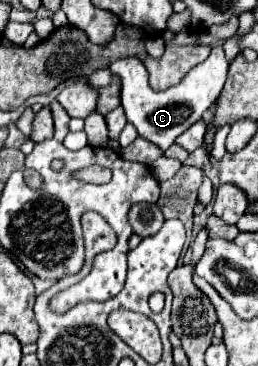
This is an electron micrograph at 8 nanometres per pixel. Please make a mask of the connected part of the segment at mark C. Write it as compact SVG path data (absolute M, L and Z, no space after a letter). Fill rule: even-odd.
M211 47L211 55L197 67L193 67L187 77L177 83L177 87L169 87L165 91L153 91L149 87L147 81L147 69L143 67L143 63L135 57L131 59L119 59L115 61L109 69L113 75L119 77L121 83L121 105L125 109L125 117L129 123L133 123L133 127L137 129L137 133L159 145L163 151L167 151L169 145L175 143L175 139L187 131L193 123L197 123L201 119L201 115L213 105L213 101L219 97L223 85L225 85L225 77L227 77L227 59L223 53L223 47Z

